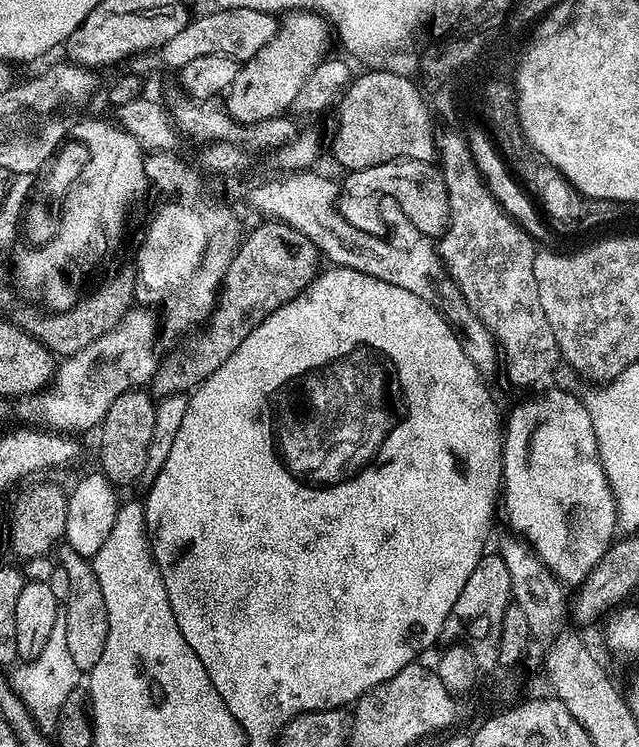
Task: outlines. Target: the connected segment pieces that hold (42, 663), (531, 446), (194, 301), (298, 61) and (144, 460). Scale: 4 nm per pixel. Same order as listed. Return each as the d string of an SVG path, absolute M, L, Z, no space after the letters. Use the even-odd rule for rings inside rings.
M64 619L54 622L54 634L50 634L50 642L42 646L40 653L27 662L17 663L11 672L10 688L20 697L21 703L28 708L28 713L33 720L41 729L55 729L56 719L62 710L62 702L70 698L70 690L77 688L82 680L82 673L78 670L78 666L74 666L74 658L70 658L70 650L66 648Z
M556 388L553 392L544 392L541 396L532 396L529 400L524 400L509 416L506 416L506 427L502 432L502 512L508 515L508 524L517 537L523 538L531 545L536 556L548 567L560 583L565 586L580 586L584 580L593 572L593 569L604 559L608 548L617 539L616 520L616 498L612 493L612 484L608 480L608 475L604 472L604 462L600 459L598 442L594 434L594 422L588 412L588 404L580 401L572 392L563 392Z
M149 151L144 158L144 175L152 180L164 191L165 204L156 212L156 217L148 224L148 237L141 242L140 252L136 256L134 271L136 274L136 298L135 303L140 306L152 306L148 304L160 304L164 311L162 316L162 328L172 336L180 336L191 328L196 328L200 323L211 317L216 309L218 301L218 289L225 283L225 276L232 259L240 249L242 231L236 216L220 200L215 200L208 193L204 180L184 160L176 157L175 151L153 152ZM160 260L165 260L168 265L163 268Z
M300 10L289 15L285 20L288 21L285 24L283 21L282 27L277 31L276 37L271 43L262 46L262 50L258 50L258 54L254 54L254 58L240 64L240 69L234 78L232 87L226 93L228 113L237 124L251 126L260 124L268 118L285 115L293 107L298 90L301 90L302 86L307 84L307 78L325 59L324 43L328 40L328 32L330 36L330 28L323 16L312 10Z
M130 390L114 398L110 410L106 410L104 423L98 428L101 464L99 467L113 485L132 484L136 479L144 476L148 465L150 442L154 438L155 418L156 400L144 390Z

